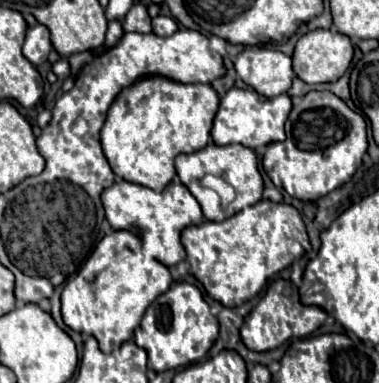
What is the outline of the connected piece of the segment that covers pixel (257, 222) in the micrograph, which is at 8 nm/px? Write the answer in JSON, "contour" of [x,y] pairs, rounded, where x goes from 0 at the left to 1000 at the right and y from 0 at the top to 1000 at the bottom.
{"contour":[[[707,520],[644,540],[591,577],[538,577],[491,593],[480,603],[480,640],[496,661],[501,713],[591,802],[628,802],[675,775],[718,718],[765,697],[781,671],[823,650],[792,556],[760,530]]]}

